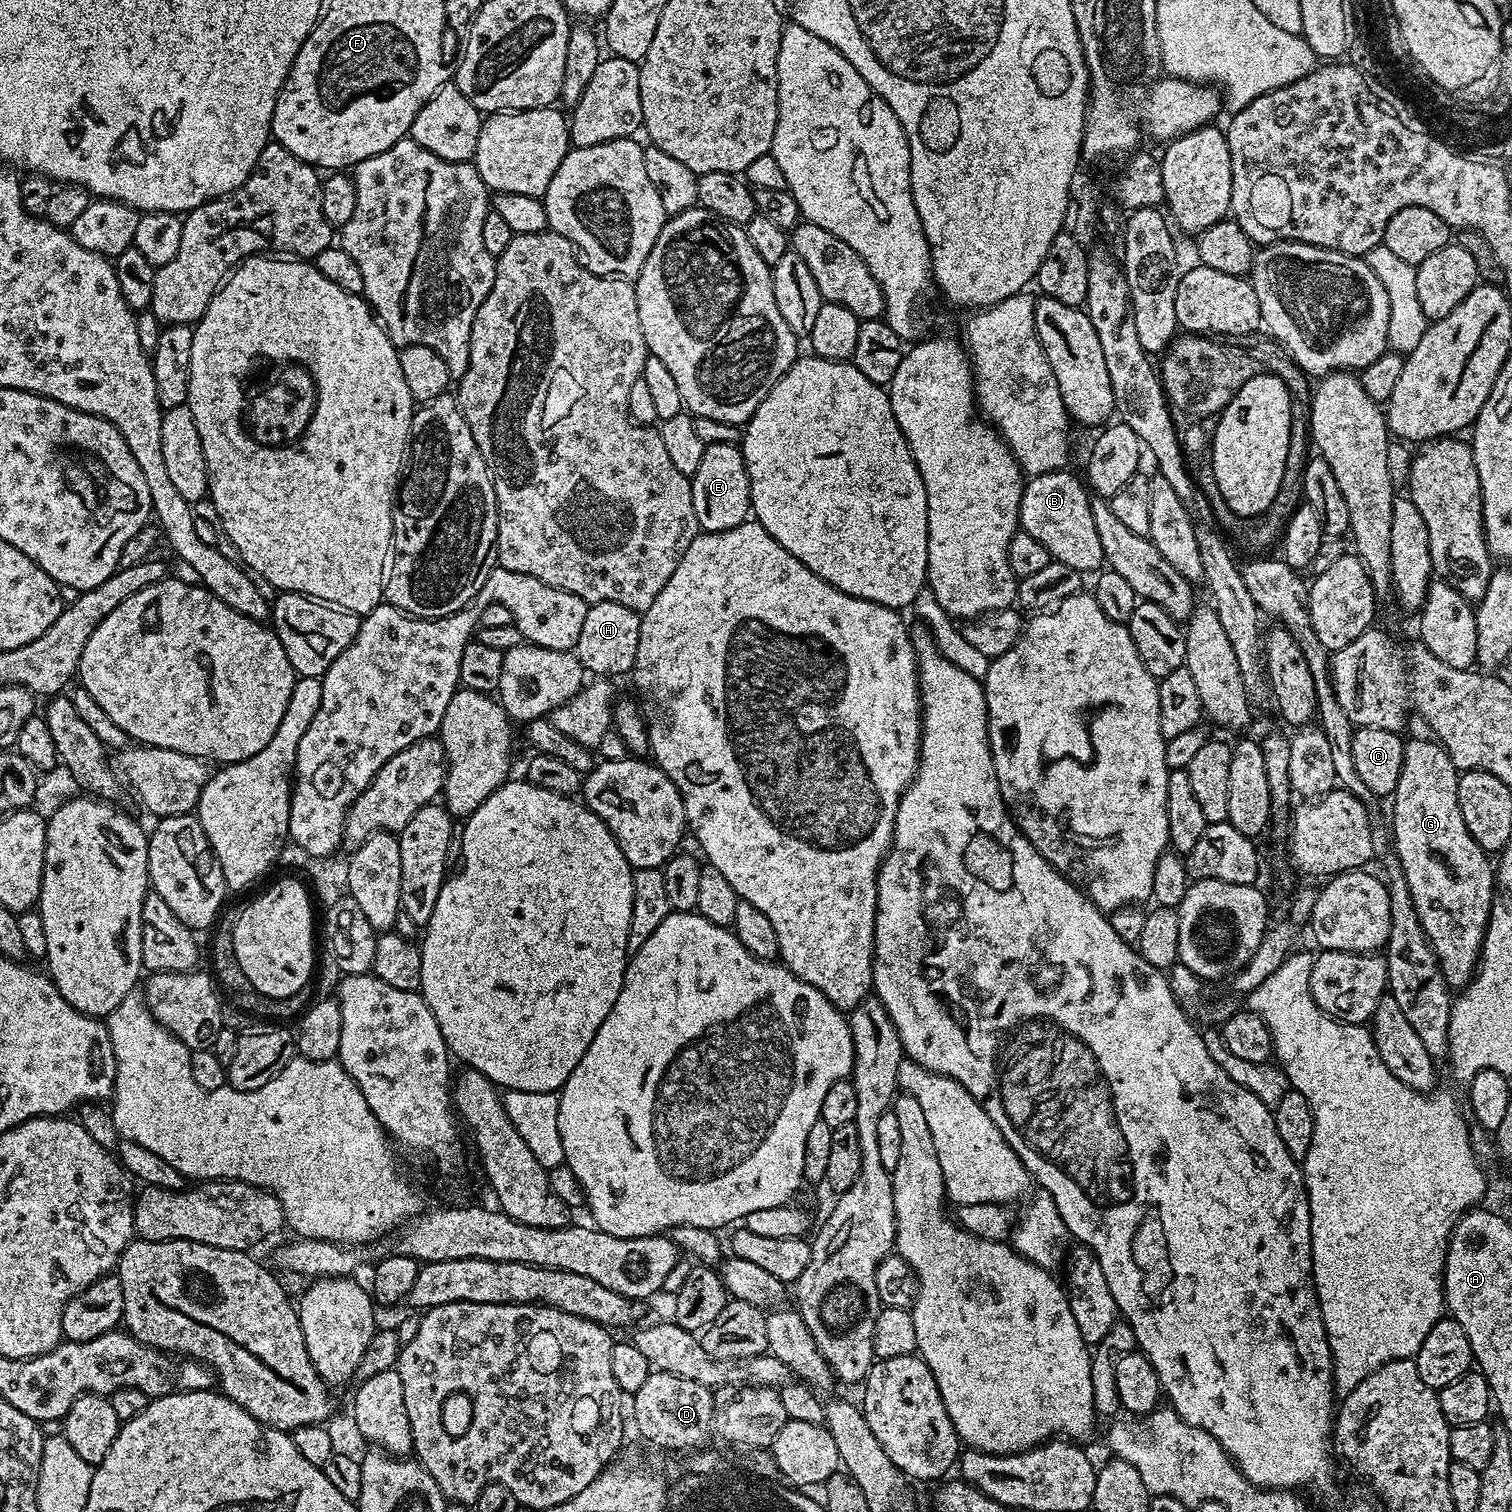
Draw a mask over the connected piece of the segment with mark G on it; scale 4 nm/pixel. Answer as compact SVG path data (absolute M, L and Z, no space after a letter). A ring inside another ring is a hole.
M1435 739L1428 740L1408 740L1404 746L1404 761L1402 762L1402 774L1398 774L1398 786L1392 791L1390 803L1392 803L1392 822L1390 821L1390 829L1392 835L1392 844L1398 858L1401 859L1402 869L1406 874L1407 885L1410 890L1410 898L1413 900L1414 910L1417 911L1417 920L1421 923L1422 930L1428 939L1433 954L1440 964L1440 972L1444 975L1445 982L1449 989L1460 990L1467 986L1473 976L1478 971L1480 962L1480 948L1484 944L1484 935L1488 929L1488 919L1492 913L1492 905L1494 897L1492 897L1492 888L1494 892L1494 864L1490 859L1489 853L1482 850L1482 846L1478 846L1478 842L1474 842L1474 838L1470 834L1470 830L1466 830L1466 818L1462 818L1462 806L1458 806L1458 782L1460 777L1454 762L1448 756L1448 751L1443 745L1437 743Z

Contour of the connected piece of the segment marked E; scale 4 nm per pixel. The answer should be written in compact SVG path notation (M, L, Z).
M709 444L702 454L702 463L690 477L694 514L705 532L721 532L749 519L752 499L744 456L736 444Z

